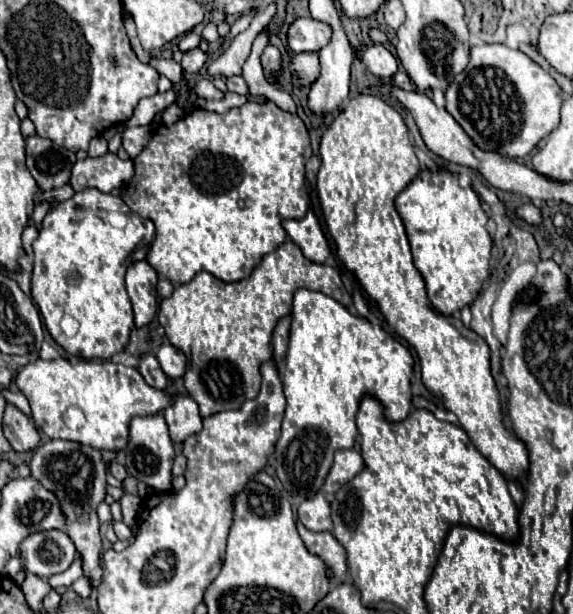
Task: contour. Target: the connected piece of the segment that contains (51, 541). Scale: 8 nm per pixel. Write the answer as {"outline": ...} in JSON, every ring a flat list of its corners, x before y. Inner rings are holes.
{"outline":[[63,530,35,532,19,546,23,566,41,578,65,572,75,560,75,546]]}

